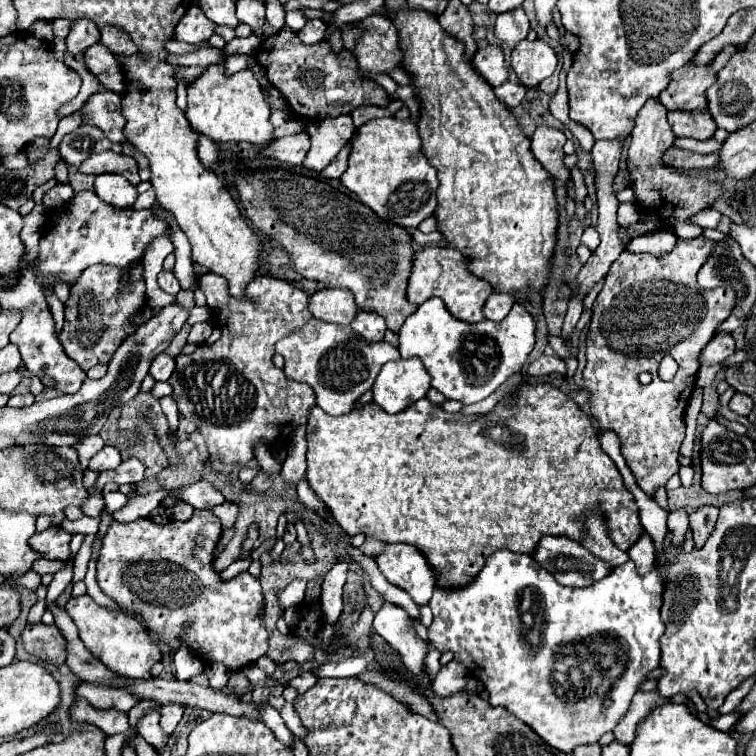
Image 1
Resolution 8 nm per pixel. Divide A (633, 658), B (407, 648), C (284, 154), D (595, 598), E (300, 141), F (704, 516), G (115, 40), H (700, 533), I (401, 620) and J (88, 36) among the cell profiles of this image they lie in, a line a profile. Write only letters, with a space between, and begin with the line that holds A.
A D
B I
C E
F H
G
J

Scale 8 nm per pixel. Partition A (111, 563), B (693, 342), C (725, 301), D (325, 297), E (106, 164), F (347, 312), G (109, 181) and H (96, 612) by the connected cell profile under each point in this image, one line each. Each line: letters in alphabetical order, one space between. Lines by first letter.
A
B C
D F
E
G
H

